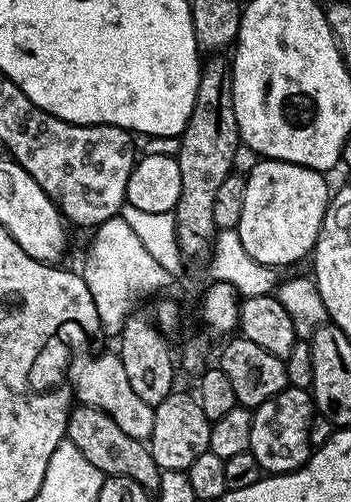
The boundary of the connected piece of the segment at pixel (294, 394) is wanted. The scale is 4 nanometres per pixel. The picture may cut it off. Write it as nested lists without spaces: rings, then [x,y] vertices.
[[[292,385],[276,392],[264,404],[252,410],[252,440],[250,454],[256,456],[256,464],[267,475],[287,474],[299,470],[310,459],[310,422],[314,419],[316,407],[310,390],[301,390]]]

